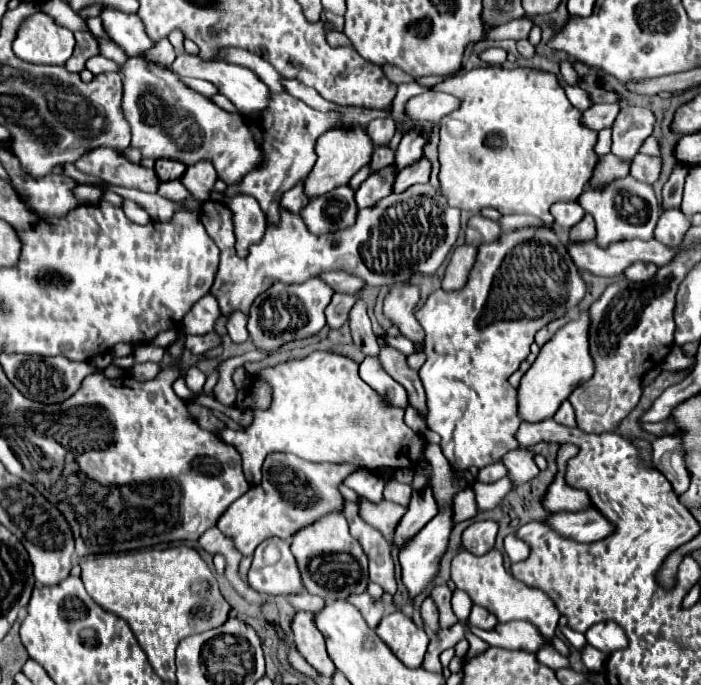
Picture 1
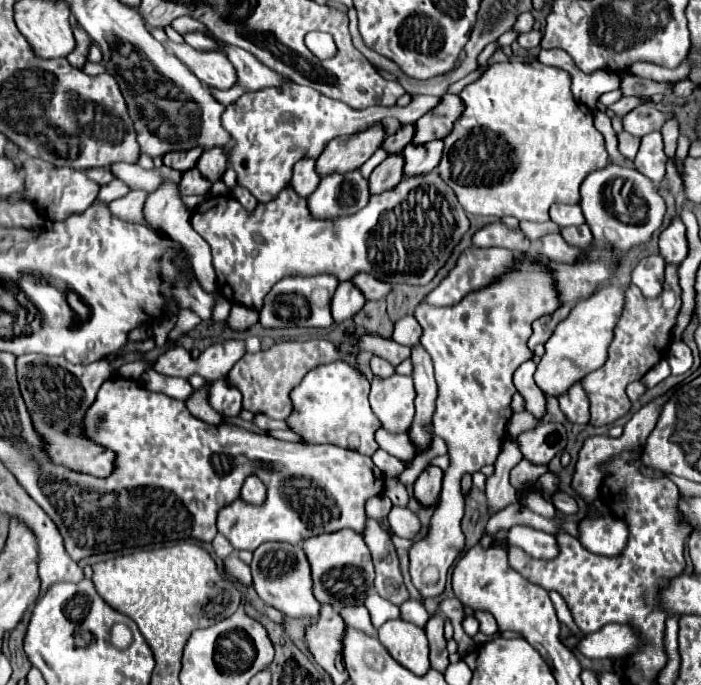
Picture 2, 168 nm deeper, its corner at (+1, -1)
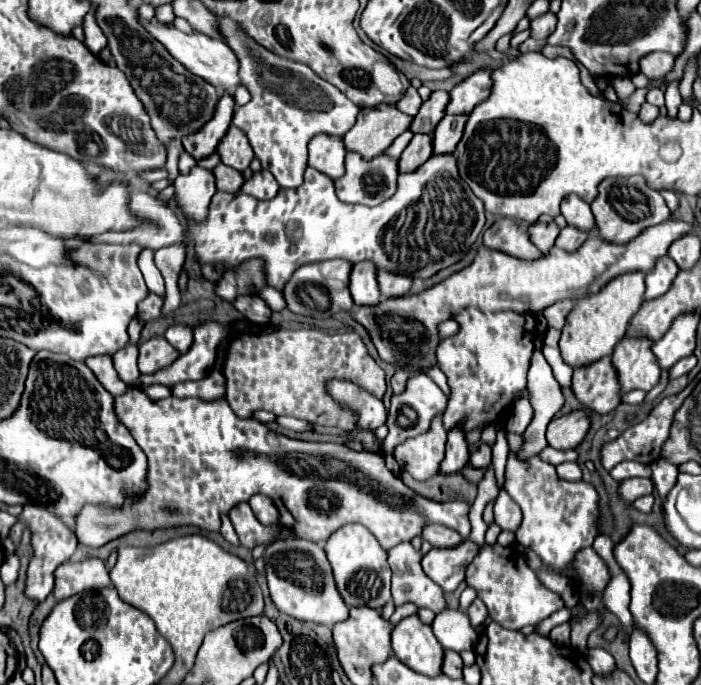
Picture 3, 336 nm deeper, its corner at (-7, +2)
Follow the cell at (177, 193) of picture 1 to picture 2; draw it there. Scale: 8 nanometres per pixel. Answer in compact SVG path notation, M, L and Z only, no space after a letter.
M190 169L186 173L182 173L182 179L178 183L178 189L182 195L210 195L212 191L212 183L208 179L204 179L198 169Z

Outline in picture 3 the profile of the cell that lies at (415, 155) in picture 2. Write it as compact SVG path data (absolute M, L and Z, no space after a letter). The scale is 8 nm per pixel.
M444 116L434 132L434 154L440 152L454 152L456 144L462 138L462 130L468 116Z

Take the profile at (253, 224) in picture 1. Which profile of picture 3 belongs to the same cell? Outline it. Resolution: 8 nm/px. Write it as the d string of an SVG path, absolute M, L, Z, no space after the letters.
M260 170L236 194L250 194L250 196L254 196L258 200L270 200L278 192L280 192L280 186L278 186L278 182L274 182L272 174L268 170Z

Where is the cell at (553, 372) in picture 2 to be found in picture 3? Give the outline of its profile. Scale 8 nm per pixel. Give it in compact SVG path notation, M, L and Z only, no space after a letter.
M642 272L620 274L618 278L614 278L614 282L610 282L610 286L604 286L598 294L592 294L590 298L580 298L576 302L576 306L566 316L560 338L560 350L566 364L578 368L614 352L614 346L628 330L630 318L644 302L644 276L646 274Z

